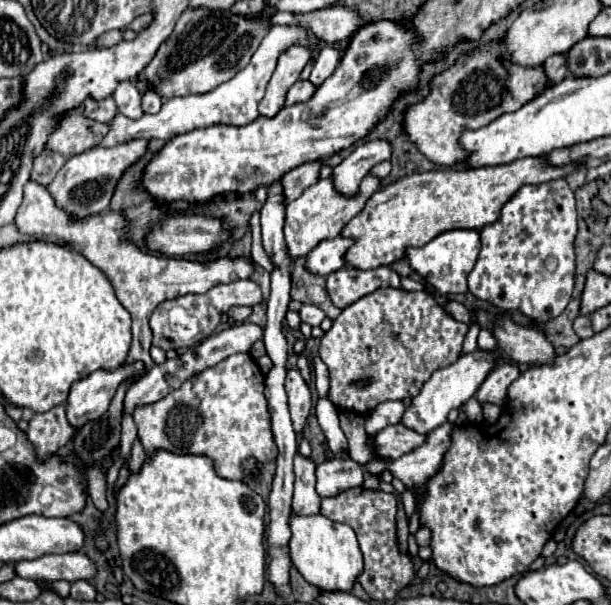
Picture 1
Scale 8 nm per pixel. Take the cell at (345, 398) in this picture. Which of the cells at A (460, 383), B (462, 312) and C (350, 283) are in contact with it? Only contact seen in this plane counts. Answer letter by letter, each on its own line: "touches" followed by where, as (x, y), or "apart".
A: touches (432, 373)
B: touches (455, 318)
C: touches (371, 293)

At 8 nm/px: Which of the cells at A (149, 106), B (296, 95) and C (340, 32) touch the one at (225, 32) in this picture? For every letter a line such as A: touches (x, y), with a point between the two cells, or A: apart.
A: touches (158, 94)
B: apart
C: touches (270, 18)

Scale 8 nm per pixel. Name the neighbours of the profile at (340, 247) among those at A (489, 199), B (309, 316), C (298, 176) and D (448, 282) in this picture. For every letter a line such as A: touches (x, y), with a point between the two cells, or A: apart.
A: touches (348, 247)
B: apart
C: apart
D: apart

